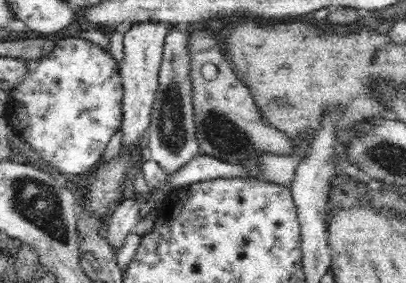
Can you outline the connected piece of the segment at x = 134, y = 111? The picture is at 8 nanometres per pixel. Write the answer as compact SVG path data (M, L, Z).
M136 22L131 24L123 39L124 59L119 65L123 89L121 129L122 144L129 148L141 146L141 134L150 127L168 30L169 26L164 22Z

